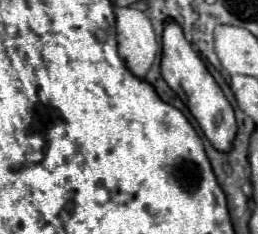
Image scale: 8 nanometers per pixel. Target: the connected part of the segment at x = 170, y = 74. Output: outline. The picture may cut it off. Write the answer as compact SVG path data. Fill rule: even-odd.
M167 21L163 29L163 39L161 39L161 75L167 81L167 85L181 97L181 101L189 107L193 117L197 119L199 127L203 129L205 137L213 143L215 149L219 151L229 151L233 147L233 139L237 133L237 123L233 115L233 107L225 99L221 87L217 81L211 77L199 55L193 51L191 43L185 39L183 29L175 21Z

